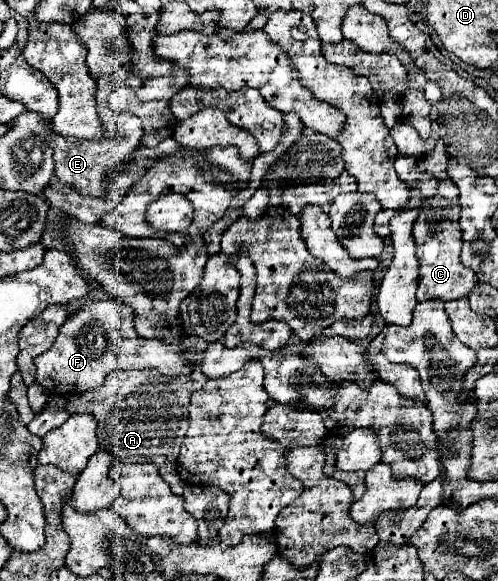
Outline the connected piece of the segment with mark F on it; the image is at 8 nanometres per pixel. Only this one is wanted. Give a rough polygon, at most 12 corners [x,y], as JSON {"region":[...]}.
{"region":[[84,303],[34,359],[48,393],[120,369],[184,371],[182,343],[142,339],[134,309]]}

